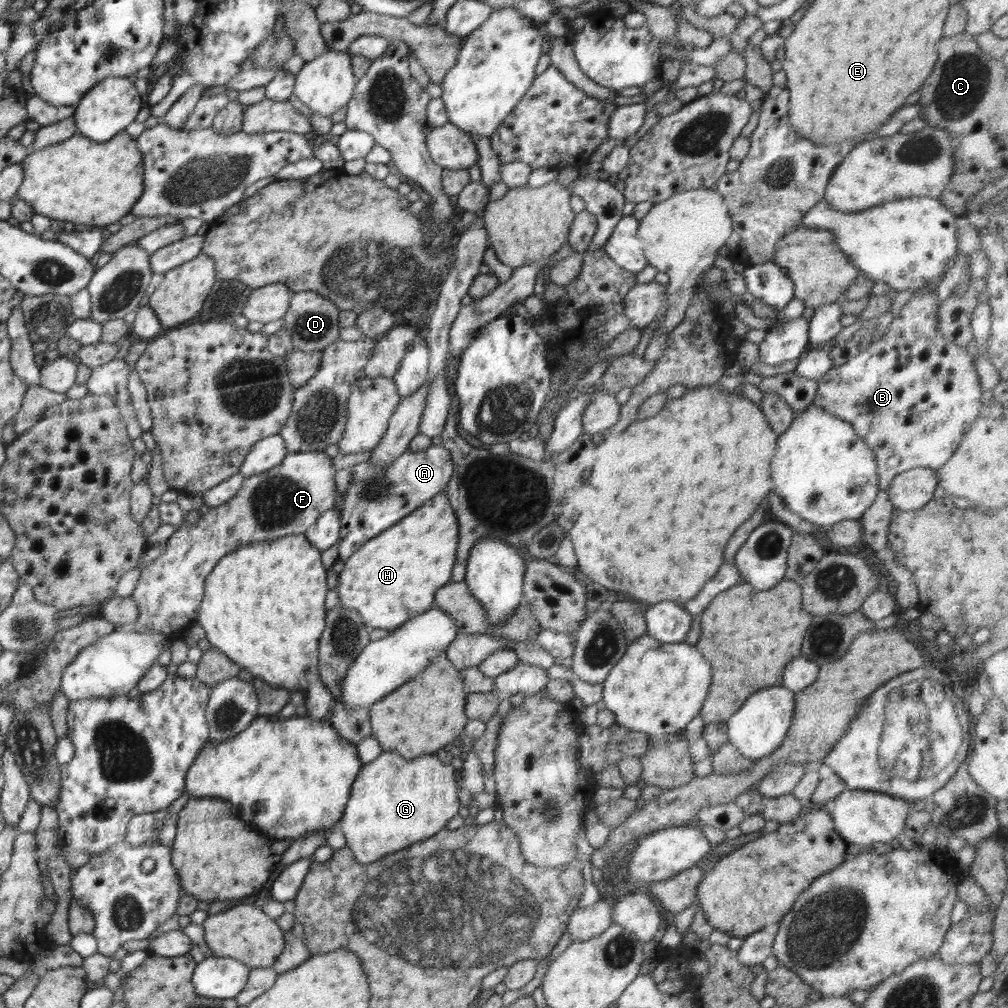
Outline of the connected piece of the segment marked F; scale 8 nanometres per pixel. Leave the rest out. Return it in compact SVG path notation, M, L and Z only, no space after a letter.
M325 451L288 453L278 466L262 474L245 478L240 490L229 502L210 508L197 523L182 523L168 538L168 546L164 552L141 570L137 585L129 596L137 602L139 615L129 627L141 633L161 632L172 641L187 638L189 627L197 623L197 611L205 593L206 577L216 563L229 552L234 552L248 543L274 541L286 536L305 534L310 525L313 525L325 510L334 507L334 503L339 500L335 496L334 501L336 474L333 460Z

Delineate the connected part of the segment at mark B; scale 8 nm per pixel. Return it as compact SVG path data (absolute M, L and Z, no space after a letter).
M916 289L917 294L906 306L895 311L896 315L889 329L880 341L871 344L866 350L849 358L844 364L832 367L818 380L813 406L850 424L856 435L872 450L878 466L878 492L875 501L859 518L865 542L884 563L884 568L893 576L896 586L895 602L904 610L915 608L919 601L919 590L910 570L897 563L894 552L888 548L888 529L894 511L889 501L888 487L902 472L923 467L938 470L948 462L953 452L960 446L962 436L981 417L983 407L982 388L973 358L967 347L958 346L937 331L937 312L940 301L935 292Z

